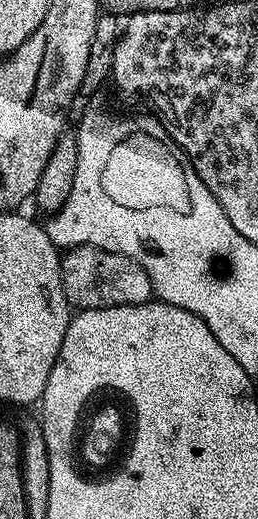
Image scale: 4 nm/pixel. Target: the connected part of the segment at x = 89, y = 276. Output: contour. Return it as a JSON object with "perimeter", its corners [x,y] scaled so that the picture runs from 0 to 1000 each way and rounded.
{"perimeter":[[[298,472],[283,480],[248,482],[236,497],[236,543],[271,590],[298,599],[535,588],[570,584],[597,570],[585,538],[570,522],[539,514],[539,507],[504,495],[349,472]]]}

